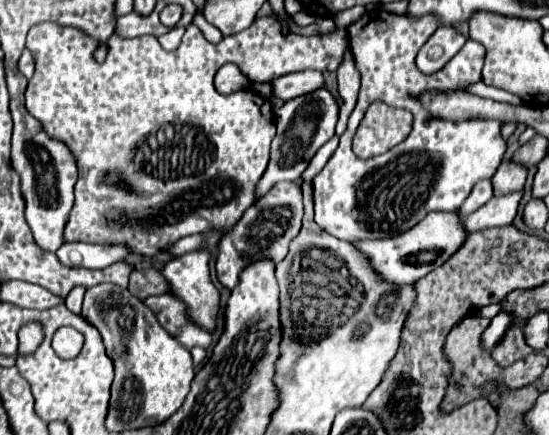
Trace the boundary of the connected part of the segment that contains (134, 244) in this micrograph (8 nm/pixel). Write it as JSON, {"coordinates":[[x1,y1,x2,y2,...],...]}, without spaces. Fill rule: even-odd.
{"coordinates":[[258,17,254,19,254,23,246,29,240,31,236,35,224,37,220,43,210,43,204,39,202,31,194,25,190,25,184,33,184,39,180,43,178,49,174,51,164,51,160,47,160,43,154,35,144,35,144,37,136,37,136,39,124,39,120,35,112,35,106,41,108,47,108,55,106,61,102,65,98,65,92,57,92,53,98,47,98,41,92,39,90,35,86,35,80,29,74,27,62,27,58,23,38,23,28,31,28,41,26,41,28,49,34,51,36,57,36,71,34,77,28,81,25,95,25,107,30,111,30,115,34,115,44,129,48,131,48,135,62,139,70,151,74,153,76,161,78,161,78,169,80,169,80,177,76,183,76,201,74,207,70,211,70,219,64,231,64,239,66,241,84,241,84,243,100,243,100,245,112,245,112,243,120,243,126,241,134,253,138,255,146,255,152,257,156,253,160,253,162,249,168,249,174,241,186,237,186,235,204,235,206,231,218,229,222,235,230,233,234,229,234,225,242,219,244,211,254,205,256,201,256,185,258,179,262,177,262,173,266,171,268,159,270,159,270,143,276,135,276,125,274,125,274,113,272,113,272,103,264,97,258,97,252,91,238,91,232,95,220,95,214,87,214,75,216,71,224,65,224,63,236,63,242,73,253,82,270,82,270,79,276,79,280,75,286,73,294,73,294,71,304,71,304,69,318,69,318,71,336,71,344,59,344,53,348,49,348,35,346,29,334,29,332,33,320,33,320,35,298,35,298,33,284,33,282,31,282,23,278,17],[106,171,122,171,124,177,136,187,136,193,128,193,128,191,120,191,112,185,104,183,104,173]]}

